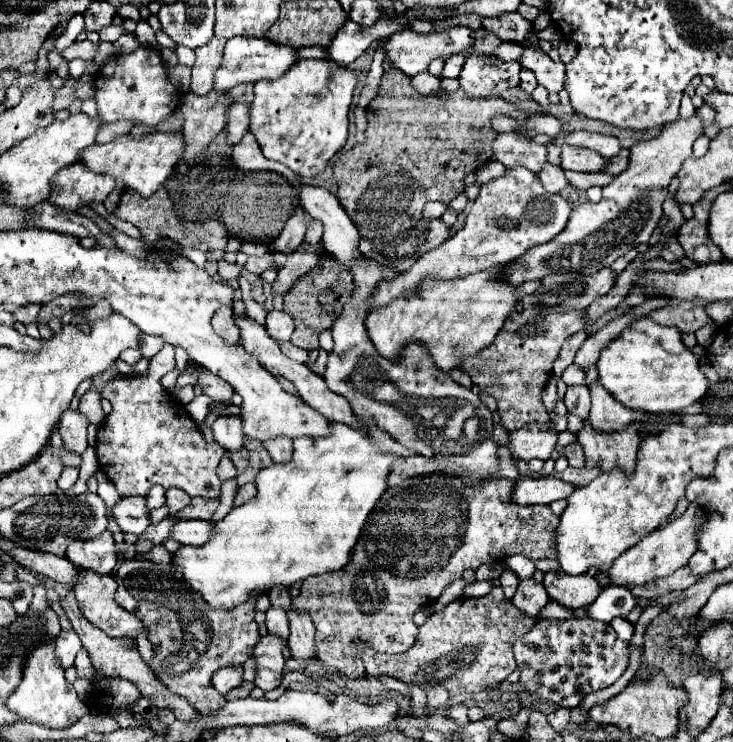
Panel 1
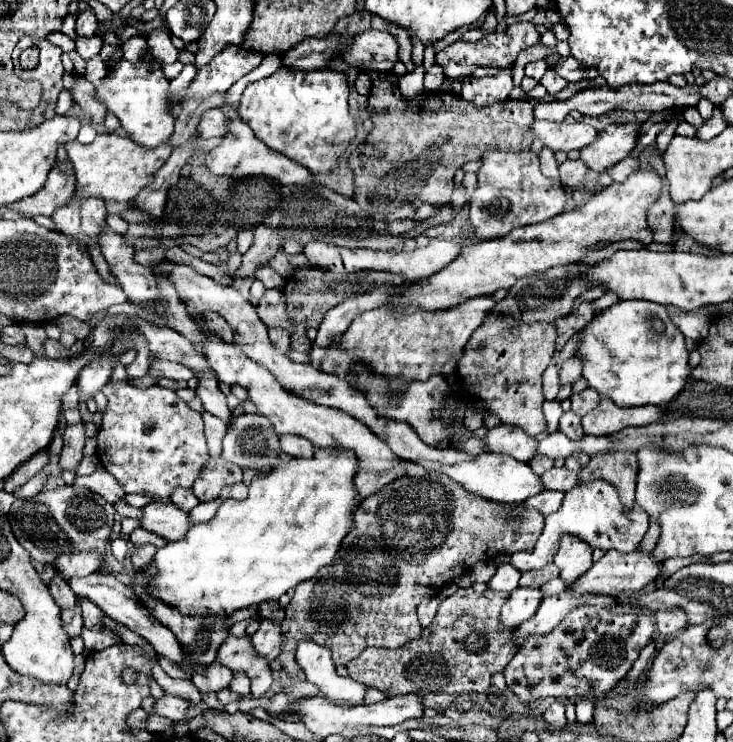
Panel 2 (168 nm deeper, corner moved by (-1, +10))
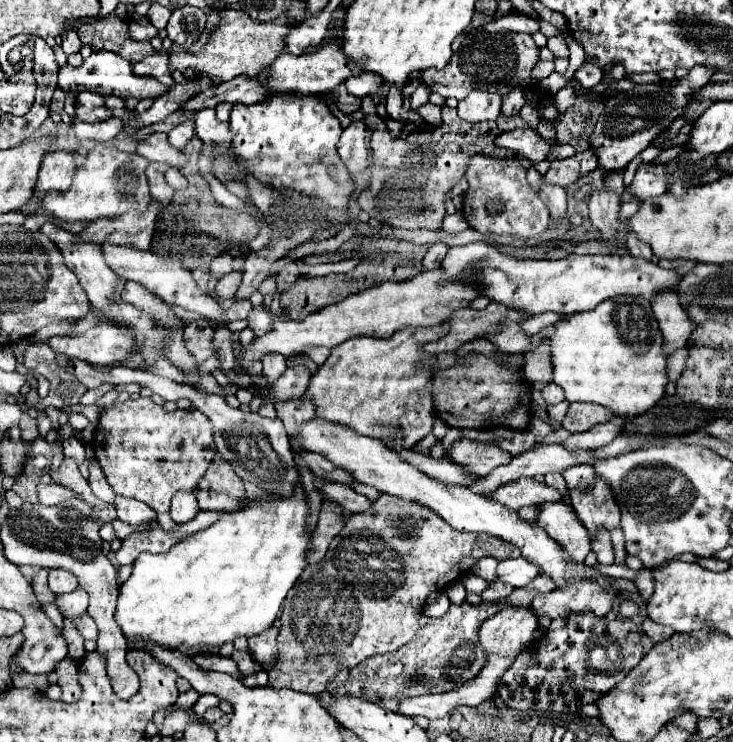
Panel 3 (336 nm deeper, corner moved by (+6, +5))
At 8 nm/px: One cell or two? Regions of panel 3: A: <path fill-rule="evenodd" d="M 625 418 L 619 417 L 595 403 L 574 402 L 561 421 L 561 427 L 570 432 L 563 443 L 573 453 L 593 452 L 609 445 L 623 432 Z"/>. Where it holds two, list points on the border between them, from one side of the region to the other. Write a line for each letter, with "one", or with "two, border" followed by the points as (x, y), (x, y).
A: two, border (617, 417), (612, 417), (608, 421), (594, 425), (588, 430), (572, 432), (570, 434)

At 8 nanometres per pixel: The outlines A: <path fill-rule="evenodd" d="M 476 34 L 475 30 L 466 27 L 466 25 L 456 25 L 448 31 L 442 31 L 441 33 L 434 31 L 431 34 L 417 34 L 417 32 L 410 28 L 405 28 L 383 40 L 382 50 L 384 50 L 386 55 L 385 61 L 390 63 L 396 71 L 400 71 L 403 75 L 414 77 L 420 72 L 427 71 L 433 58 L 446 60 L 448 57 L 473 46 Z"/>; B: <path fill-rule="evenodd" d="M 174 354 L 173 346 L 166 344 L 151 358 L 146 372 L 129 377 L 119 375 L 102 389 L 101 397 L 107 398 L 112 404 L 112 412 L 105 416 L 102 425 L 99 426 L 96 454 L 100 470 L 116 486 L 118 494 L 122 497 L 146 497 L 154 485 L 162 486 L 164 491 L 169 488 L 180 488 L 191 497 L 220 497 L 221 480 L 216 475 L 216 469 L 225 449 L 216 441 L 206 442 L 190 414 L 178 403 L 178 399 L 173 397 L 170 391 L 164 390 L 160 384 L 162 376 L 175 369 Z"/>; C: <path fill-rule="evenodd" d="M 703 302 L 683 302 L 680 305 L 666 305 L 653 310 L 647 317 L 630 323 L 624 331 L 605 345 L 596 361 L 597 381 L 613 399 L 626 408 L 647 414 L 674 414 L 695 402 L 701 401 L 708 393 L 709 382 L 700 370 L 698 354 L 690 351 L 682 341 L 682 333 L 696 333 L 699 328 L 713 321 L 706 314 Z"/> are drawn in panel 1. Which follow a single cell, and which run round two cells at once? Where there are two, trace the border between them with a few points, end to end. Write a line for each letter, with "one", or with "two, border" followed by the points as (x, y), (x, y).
A: one
B: one
C: two, border (647, 317), (649, 316), (663, 325), (674, 326), (681, 333)

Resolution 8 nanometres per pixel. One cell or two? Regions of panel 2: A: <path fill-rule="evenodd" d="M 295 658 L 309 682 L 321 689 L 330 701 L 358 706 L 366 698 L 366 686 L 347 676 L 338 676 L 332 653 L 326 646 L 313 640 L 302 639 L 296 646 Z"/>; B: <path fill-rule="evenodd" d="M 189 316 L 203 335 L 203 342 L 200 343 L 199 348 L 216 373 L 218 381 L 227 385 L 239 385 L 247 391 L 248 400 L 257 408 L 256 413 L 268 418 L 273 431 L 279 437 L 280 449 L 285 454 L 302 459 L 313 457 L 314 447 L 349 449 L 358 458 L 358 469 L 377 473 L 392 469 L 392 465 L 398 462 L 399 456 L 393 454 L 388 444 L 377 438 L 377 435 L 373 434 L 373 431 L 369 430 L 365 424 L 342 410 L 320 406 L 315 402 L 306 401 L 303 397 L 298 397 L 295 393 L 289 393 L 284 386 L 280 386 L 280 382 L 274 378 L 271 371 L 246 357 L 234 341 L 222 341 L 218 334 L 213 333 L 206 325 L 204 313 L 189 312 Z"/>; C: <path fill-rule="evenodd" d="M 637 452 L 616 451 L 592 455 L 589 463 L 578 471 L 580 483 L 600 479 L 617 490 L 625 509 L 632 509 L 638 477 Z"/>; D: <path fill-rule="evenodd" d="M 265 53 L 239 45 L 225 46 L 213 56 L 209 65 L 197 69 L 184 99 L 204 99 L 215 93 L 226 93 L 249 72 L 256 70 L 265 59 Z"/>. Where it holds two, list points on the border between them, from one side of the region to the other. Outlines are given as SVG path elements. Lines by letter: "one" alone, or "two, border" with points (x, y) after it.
A: one
B: two, border (279, 437), (284, 433), (301, 435), (308, 439), (313, 447)
C: one
D: one

